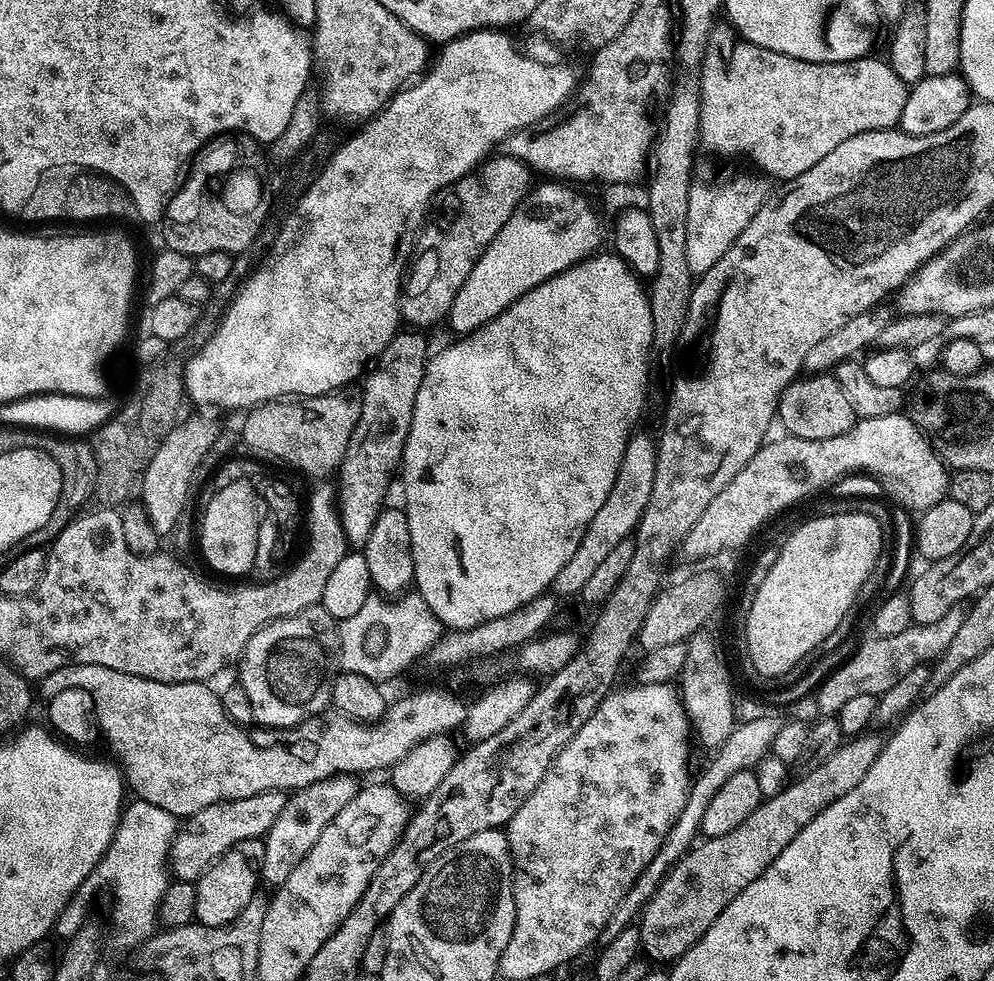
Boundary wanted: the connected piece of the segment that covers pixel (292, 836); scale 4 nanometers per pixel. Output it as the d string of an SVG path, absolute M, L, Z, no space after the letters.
M352 774L331 776L305 788L295 789L287 797L282 814L278 816L267 836L263 837L264 856L260 860L258 873L259 879L263 883L265 880L266 883L272 884L271 886L279 886L286 882L286 878L290 878L294 866L298 866L298 862L302 862L302 858L310 850L310 846L314 846L314 842L318 842L318 834L322 834L322 830L326 830L326 826L334 818L334 814L338 814L338 810L342 810L342 806L346 806L346 802L350 802L350 798L356 796L358 791L356 780L357 777Z

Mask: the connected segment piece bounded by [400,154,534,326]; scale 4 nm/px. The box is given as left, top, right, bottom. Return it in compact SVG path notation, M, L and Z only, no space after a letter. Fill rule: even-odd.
M493 155L479 168L458 178L445 188L434 201L440 220L427 225L418 237L418 251L402 284L400 315L409 325L436 324L447 317L450 306L462 290L462 282L474 270L478 258L494 234L506 226L510 214L528 197L534 187L534 172L517 156ZM432 224L432 225L431 225ZM420 252L420 253L419 253Z

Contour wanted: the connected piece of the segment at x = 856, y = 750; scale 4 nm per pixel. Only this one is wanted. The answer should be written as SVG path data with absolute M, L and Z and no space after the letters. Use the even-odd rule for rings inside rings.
M865 730L858 736L845 739L844 743L838 746L838 750L834 750L834 754L830 754L830 758L822 762L822 766L810 770L810 774L805 776L796 776L785 784L778 794L761 799L754 814L750 814L750 818L746 818L742 826L734 826L734 830L726 834L701 839L668 871L668 876L660 883L658 890L638 917L640 947L649 961L675 962L682 954L690 951L700 941L702 934L710 930L714 918L718 918L718 914L722 914L722 910L726 910L726 906L730 906L730 902L734 902L734 898L738 898L738 894L742 894L742 890L746 890L746 886L750 886L754 878L764 873L766 866L770 866L770 862L774 862L774 858L778 858L778 854L782 854L782 850L786 850L790 842L794 842L796 835L806 825L814 822L814 818L818 818L818 814L822 814L826 806L838 802L842 794L850 794L850 790L854 790L854 786L858 786L858 782L866 778L866 770L870 770L870 766L878 762L878 754L882 754L886 739L885 733L872 731Z

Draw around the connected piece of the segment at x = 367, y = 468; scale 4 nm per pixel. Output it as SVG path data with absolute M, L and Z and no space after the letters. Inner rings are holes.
M408 331L412 332L397 332L371 371L363 377L364 392L359 393L362 414L358 418L358 426L354 426L350 446L338 469L340 521L352 546L363 546L366 538L370 538L370 530L374 530L374 522L384 506L384 494L388 490L392 470L395 466L397 469L404 458L406 438L414 418L414 398L418 398L418 386L422 386L430 355L428 340L420 333L423 331Z

